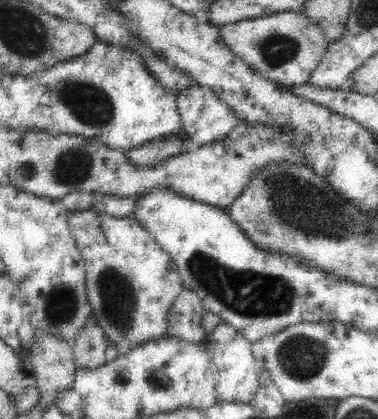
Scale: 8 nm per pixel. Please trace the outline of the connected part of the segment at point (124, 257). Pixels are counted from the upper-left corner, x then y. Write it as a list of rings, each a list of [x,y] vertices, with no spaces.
[[[71,211],[68,217],[71,235],[84,259],[85,286],[92,318],[102,327],[109,346],[115,347],[118,355],[127,355],[138,344],[166,338],[168,310],[172,308],[183,283],[172,259],[144,229],[132,214],[127,217],[108,216],[104,211]]]

